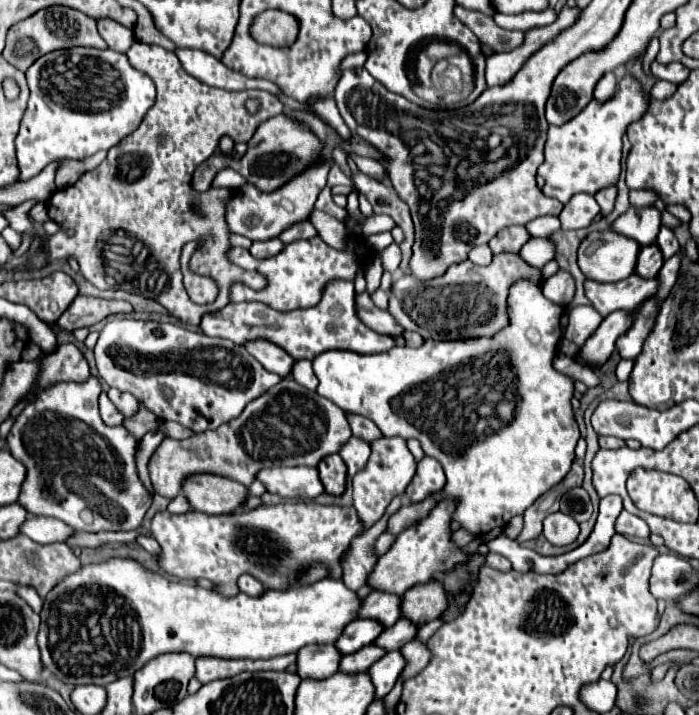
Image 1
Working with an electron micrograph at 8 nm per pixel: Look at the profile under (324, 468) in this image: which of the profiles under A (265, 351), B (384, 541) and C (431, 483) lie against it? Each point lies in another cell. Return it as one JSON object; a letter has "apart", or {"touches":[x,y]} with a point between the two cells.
{"A":"apart","B":"apart","C":"apart"}

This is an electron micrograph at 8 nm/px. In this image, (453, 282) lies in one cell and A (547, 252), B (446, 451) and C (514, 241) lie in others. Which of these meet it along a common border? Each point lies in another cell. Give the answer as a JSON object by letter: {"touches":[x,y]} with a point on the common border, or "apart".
{"A":{"touches":[528,263]},"B":{"touches":[498,332]},"C":{"touches":[506,251]}}

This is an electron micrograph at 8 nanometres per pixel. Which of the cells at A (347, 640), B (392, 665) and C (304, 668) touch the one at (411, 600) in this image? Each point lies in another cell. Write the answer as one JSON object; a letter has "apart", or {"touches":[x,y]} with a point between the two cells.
{"A":"apart","B":"apart","C":"apart"}

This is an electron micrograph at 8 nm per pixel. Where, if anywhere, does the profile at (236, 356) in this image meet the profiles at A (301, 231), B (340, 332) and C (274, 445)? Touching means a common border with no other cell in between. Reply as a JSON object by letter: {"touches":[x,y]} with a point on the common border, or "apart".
{"A":"apart","B":{"touches":[222,337]},"C":{"touches":[240,412]}}

